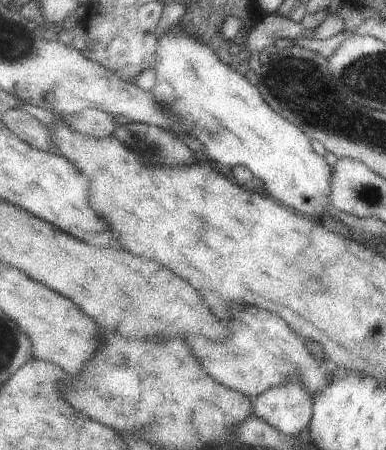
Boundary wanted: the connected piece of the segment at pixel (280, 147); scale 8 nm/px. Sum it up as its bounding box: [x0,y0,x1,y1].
[154,27,337,219]

